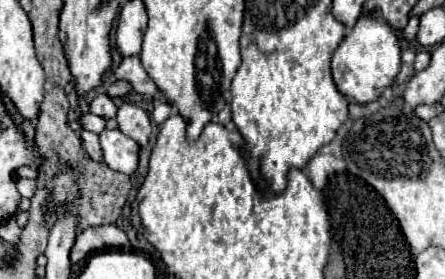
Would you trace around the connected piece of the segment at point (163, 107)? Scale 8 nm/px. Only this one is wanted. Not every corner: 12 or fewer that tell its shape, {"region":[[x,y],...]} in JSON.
{"region":[[157,99],[153,121],[161,125],[173,107],[167,101]]}

